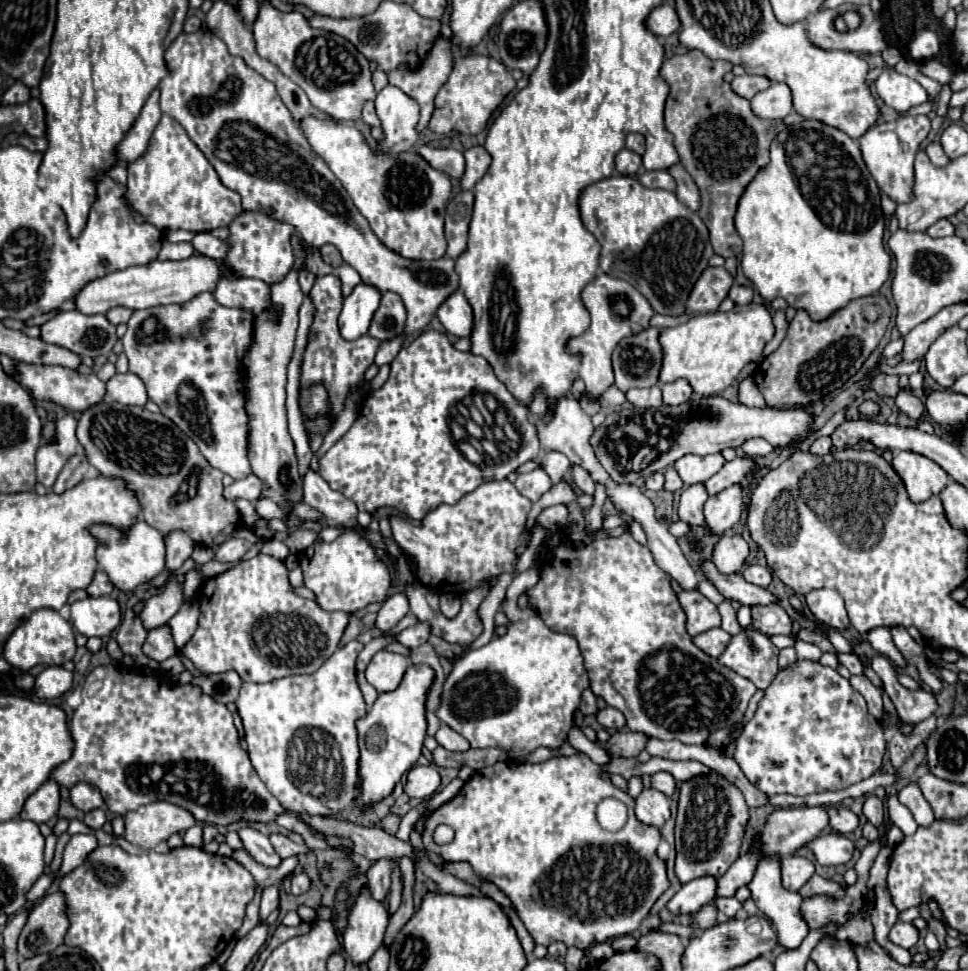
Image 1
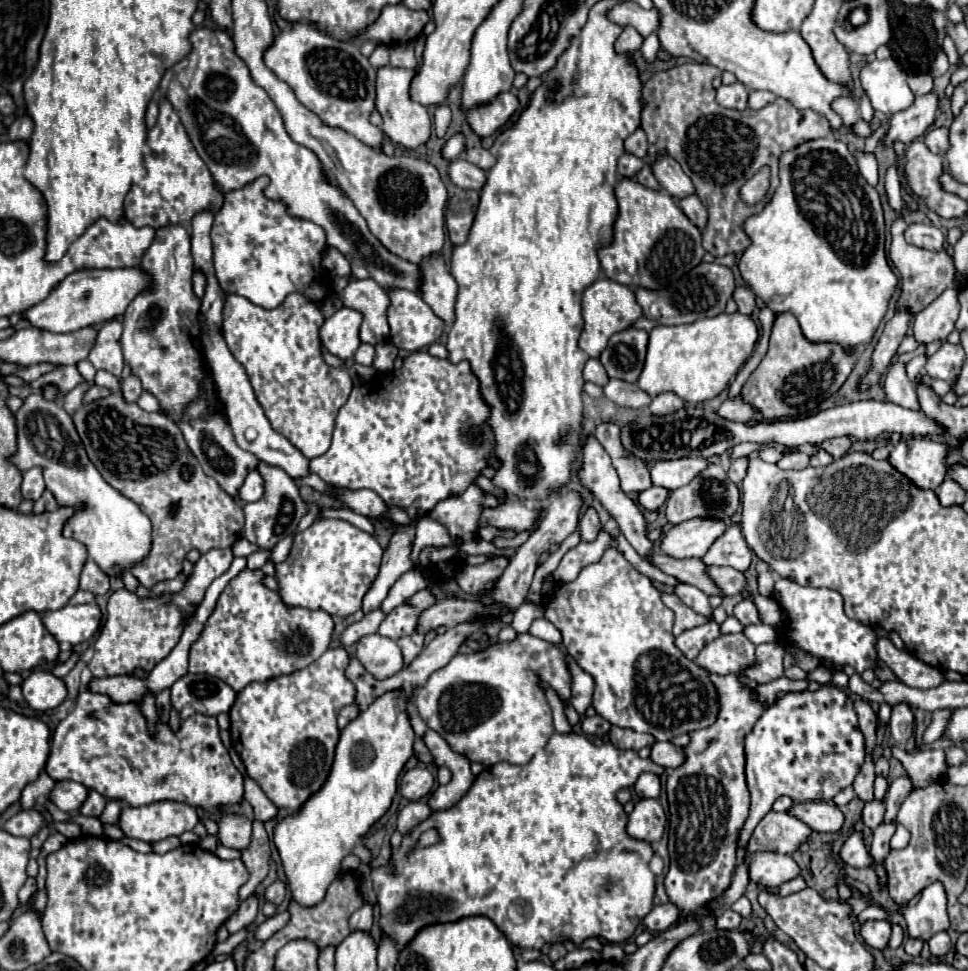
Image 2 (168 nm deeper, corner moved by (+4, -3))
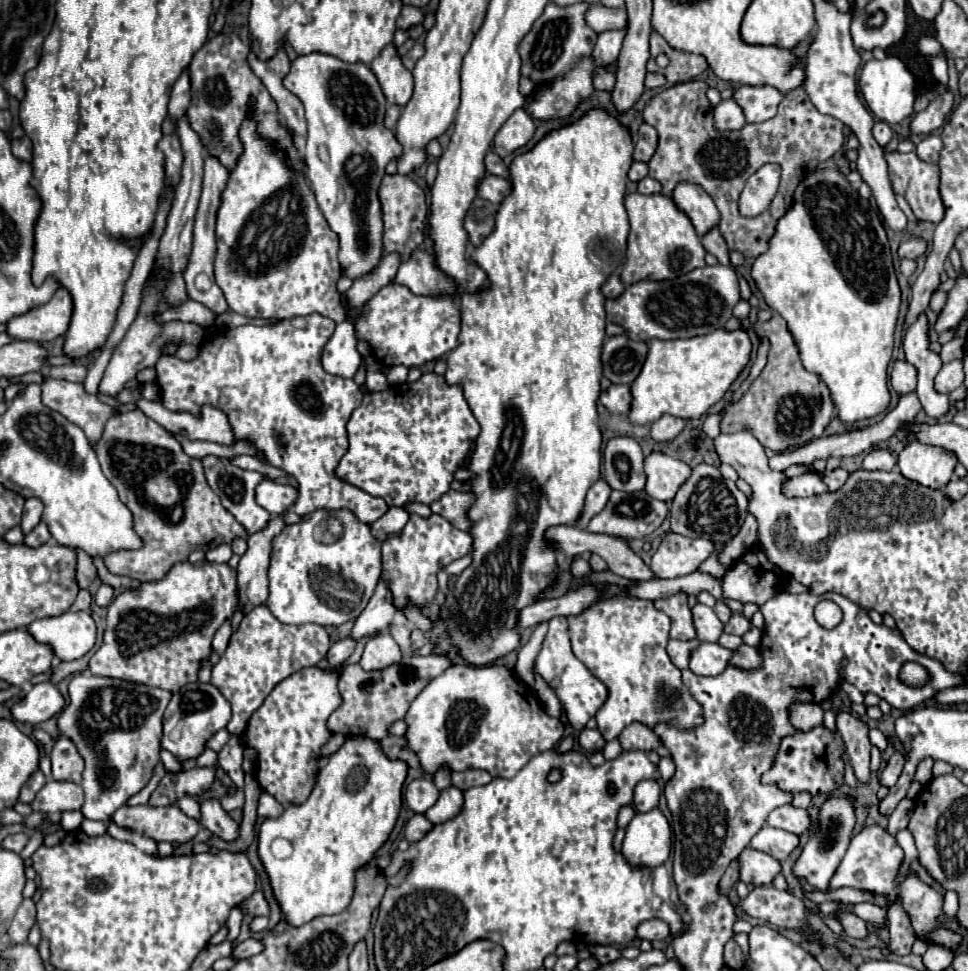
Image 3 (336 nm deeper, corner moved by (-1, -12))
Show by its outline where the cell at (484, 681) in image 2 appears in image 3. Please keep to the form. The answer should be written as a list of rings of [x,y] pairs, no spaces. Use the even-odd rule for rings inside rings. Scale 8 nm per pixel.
[[[453,665],[443,675],[435,677],[411,703],[409,713],[405,717],[407,723],[407,739],[409,747],[417,753],[423,771],[435,773],[439,765],[449,763],[451,771],[465,769],[483,769],[491,773],[491,777],[515,777],[515,773],[527,765],[527,761],[543,751],[553,749],[565,727],[559,719],[547,715],[537,699],[531,695],[531,689],[523,687],[521,681],[503,665]]]

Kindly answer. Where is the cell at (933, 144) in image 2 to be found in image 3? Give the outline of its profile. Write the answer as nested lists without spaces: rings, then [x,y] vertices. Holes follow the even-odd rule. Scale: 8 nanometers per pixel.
[[[929,135],[925,137],[919,145],[917,145],[917,155],[927,161],[927,163],[937,163],[939,161],[939,151],[943,149],[943,141],[941,137],[935,137],[935,135]]]

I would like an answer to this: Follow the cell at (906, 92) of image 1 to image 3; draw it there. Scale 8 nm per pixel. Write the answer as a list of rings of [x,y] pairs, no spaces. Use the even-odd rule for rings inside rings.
[[[887,57],[883,61],[871,59],[863,65],[859,75],[859,89],[865,97],[867,107],[873,111],[875,117],[881,121],[887,121],[889,125],[901,123],[903,119],[913,115],[913,103],[915,103],[915,79],[909,73],[909,69],[903,65],[897,57]]]

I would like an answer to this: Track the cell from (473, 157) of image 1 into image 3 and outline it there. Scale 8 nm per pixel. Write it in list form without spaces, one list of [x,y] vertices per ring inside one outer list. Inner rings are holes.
[[[489,151],[489,153],[485,155],[485,169],[487,169],[487,173],[497,175],[497,177],[507,177],[507,175],[509,175],[503,159],[501,159],[499,155],[495,155],[493,151]]]

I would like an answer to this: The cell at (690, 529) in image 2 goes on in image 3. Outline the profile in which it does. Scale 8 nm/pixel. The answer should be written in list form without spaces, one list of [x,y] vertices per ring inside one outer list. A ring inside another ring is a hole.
[[[667,533],[651,559],[651,571],[657,577],[671,579],[689,575],[715,551],[709,539],[691,539],[677,533]]]

